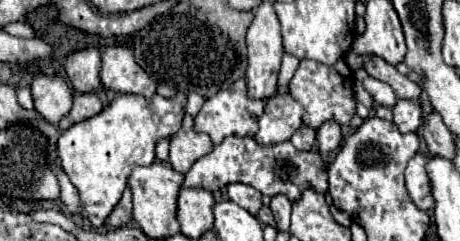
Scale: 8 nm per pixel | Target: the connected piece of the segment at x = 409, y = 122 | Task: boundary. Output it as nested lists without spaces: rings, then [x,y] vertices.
[[[397,100],[393,106],[393,122],[397,124],[399,132],[417,132],[423,122],[423,112],[417,100]]]

